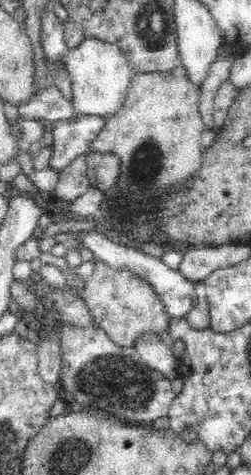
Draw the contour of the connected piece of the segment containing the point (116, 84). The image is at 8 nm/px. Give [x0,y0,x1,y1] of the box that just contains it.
[65,37,136,118]

